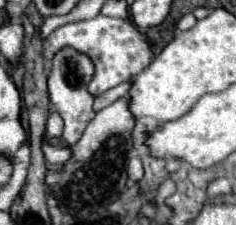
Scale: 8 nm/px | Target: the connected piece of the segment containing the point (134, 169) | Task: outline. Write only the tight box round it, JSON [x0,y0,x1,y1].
[127,156,143,182]

